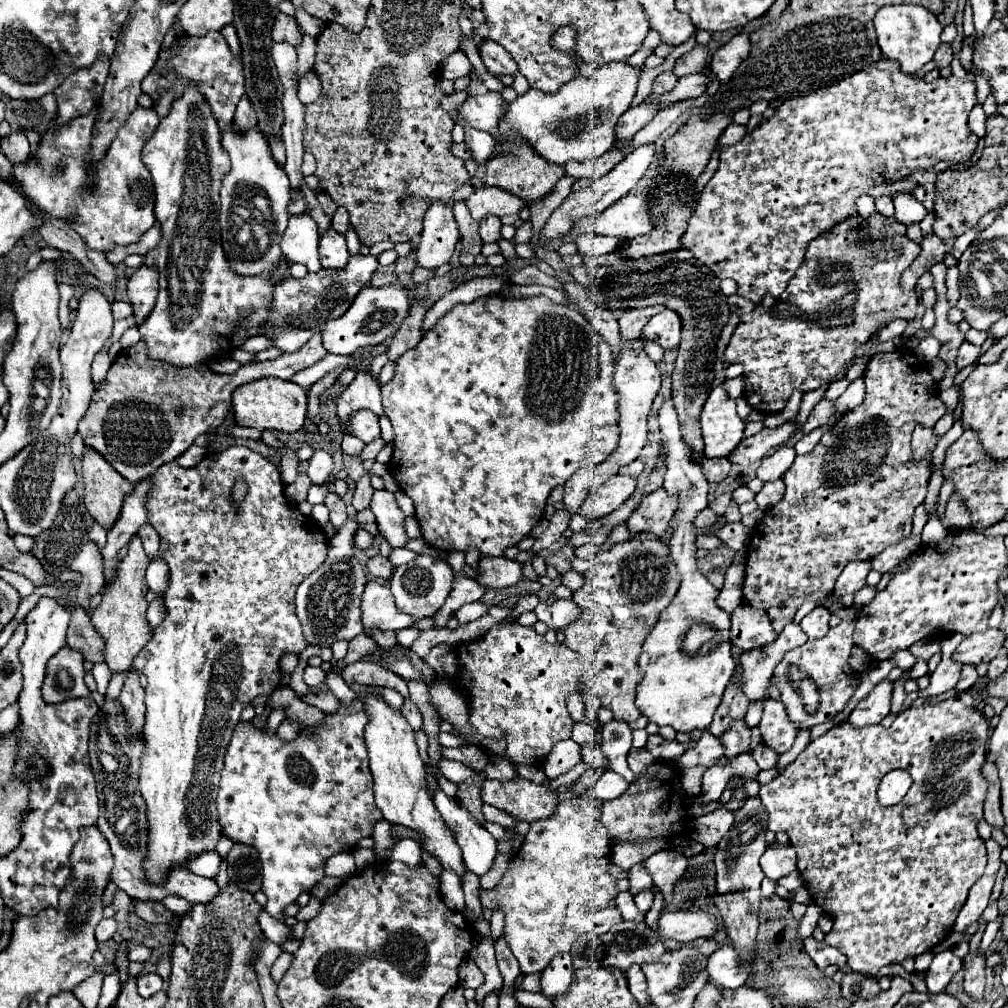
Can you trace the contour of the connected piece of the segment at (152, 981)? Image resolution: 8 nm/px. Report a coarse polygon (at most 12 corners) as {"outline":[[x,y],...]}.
{"outline":[[148,973],[136,979],[138,993],[152,997],[162,989],[160,975]]}

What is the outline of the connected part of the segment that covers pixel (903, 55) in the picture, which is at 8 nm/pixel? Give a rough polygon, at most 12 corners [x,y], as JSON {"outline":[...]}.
{"outline":[[920,5],[874,17],[878,45],[914,75],[932,61],[944,25]]}

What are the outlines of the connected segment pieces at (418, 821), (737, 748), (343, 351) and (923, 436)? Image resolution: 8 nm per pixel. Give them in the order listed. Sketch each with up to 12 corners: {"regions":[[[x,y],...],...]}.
{"regions":[[[374,695],[364,737],[378,809],[462,879],[404,715]],[[744,721],[732,723],[722,735],[730,759],[750,751],[750,729]],[[398,283],[366,287],[324,325],[332,355],[392,337],[410,311]],[[916,427],[914,461],[932,463],[938,437],[928,427]]]}

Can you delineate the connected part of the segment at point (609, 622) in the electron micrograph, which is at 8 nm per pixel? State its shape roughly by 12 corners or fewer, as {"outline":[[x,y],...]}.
{"outline":[[660,539],[616,543],[572,595],[564,643],[632,729],[636,659],[680,575]]}

